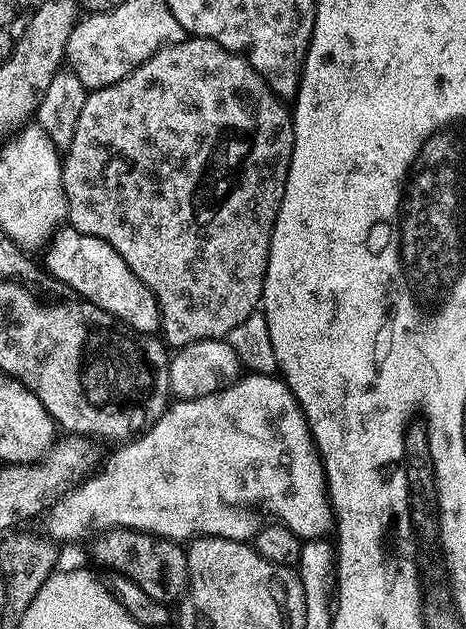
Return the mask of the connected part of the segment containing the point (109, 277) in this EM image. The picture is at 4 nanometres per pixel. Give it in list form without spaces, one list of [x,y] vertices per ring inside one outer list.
[[[63,227],[50,239],[45,253],[46,272],[72,287],[74,294],[85,301],[91,301],[117,321],[123,321],[131,329],[135,329],[137,333],[154,335],[159,332],[162,312],[158,310],[156,295],[152,295],[152,291],[148,291],[148,287],[140,283],[140,279],[136,279],[132,267],[128,267],[128,263],[120,259],[120,255],[107,241],[81,233],[73,227]]]

